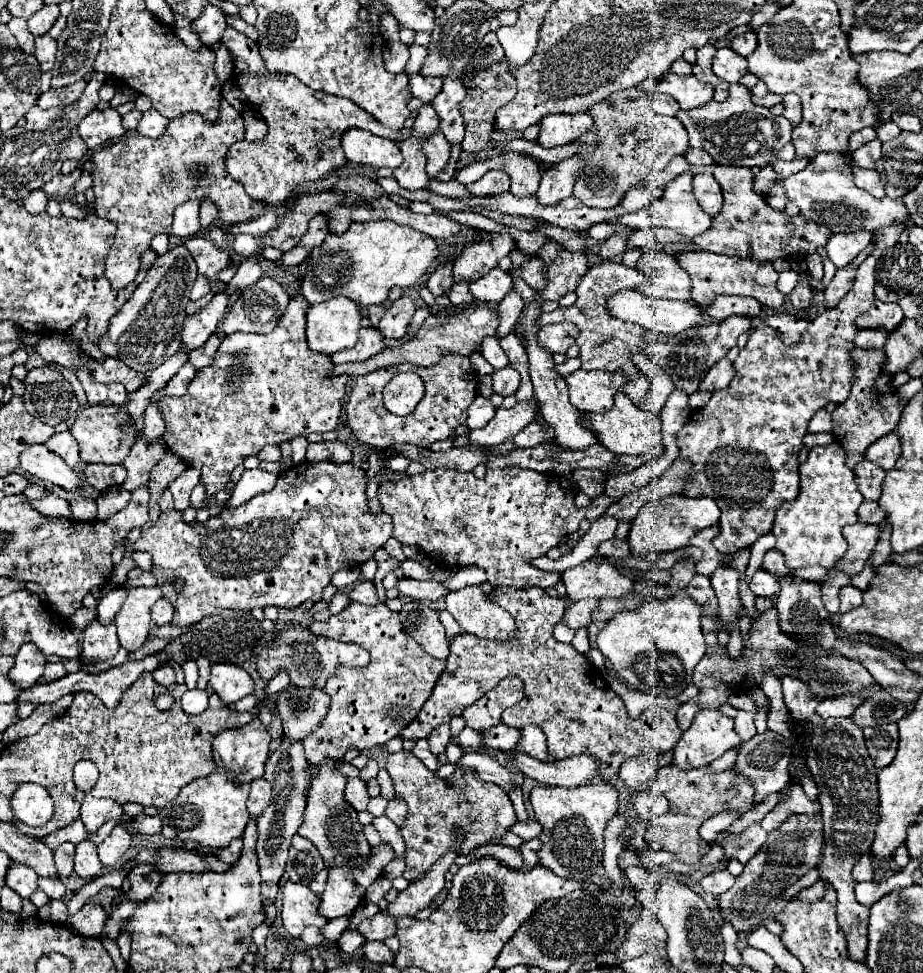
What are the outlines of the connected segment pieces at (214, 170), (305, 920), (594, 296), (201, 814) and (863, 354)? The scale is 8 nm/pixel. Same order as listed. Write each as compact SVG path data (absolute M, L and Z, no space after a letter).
M222 99L220 105L220 117L216 123L208 123L200 113L186 113L178 119L172 119L168 129L164 131L164 135L150 139L150 137L142 137L142 135L132 135L120 143L114 143L110 147L104 147L100 151L96 151L90 161L86 161L82 165L82 169L90 169L92 177L94 177L94 211L100 217L112 219L117 223L117 232L115 241L109 251L108 259L106 259L106 279L110 281L112 289L124 289L128 287L138 271L140 271L140 255L150 247L152 237L156 237L158 233L166 233L172 235L172 215L174 209L178 205L182 205L188 199L198 199L202 201L204 197L210 197L218 209L220 209L220 221L224 225L234 225L240 221L250 221L258 215L264 213L264 203L258 203L254 199L250 199L242 187L242 183L238 183L236 179L232 179L226 171L226 153L228 153L228 145L238 143L244 139L244 119L242 113L236 111L226 99Z
M288 881L282 891L282 925L288 937L298 939L304 927L324 927L328 919L318 915L320 899L308 889L308 885Z
M600 261L588 269L588 273L582 277L576 293L578 299L572 307L558 307L552 313L544 313L540 317L540 325L546 325L549 322L570 321L576 323L580 329L580 335L576 339L576 345L580 347L580 359L582 359L582 369L600 369L600 371L616 371L622 369L628 375L628 383L624 385L622 393L626 393L634 405L638 405L646 393L648 393L648 379L642 375L642 371L630 361L632 353L642 351L644 345L648 345L648 331L636 323L626 323L612 319L606 311L606 301L610 295L614 295L620 289L636 289L642 285L648 277L632 267L626 267L624 263L612 263L612 261Z
M216 767L216 771L208 777L194 779L192 783L184 785L172 803L168 807L160 809L160 819L162 819L162 835L166 839L194 839L202 847L210 849L224 849L230 845L232 839L242 837L244 827L250 819L246 811L246 799L250 793L250 785L236 785L222 773L224 767Z
M852 347L850 361L854 365L852 391L850 397L832 411L830 433L848 453L864 455L868 445L896 429L896 423L906 401L898 395L898 389L892 383L892 375L884 375L884 349L862 351L860 347Z

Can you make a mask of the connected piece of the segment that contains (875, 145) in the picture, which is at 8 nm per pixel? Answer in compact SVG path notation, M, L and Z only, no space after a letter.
M876 139L876 141L870 141L866 145L862 145L860 149L856 149L852 153L852 159L854 159L854 165L856 167L864 167L864 169L874 169L876 167L876 161L880 159L882 151L880 151L882 143Z

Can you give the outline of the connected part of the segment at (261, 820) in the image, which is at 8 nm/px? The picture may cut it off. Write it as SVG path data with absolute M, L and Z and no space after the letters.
M284 739L282 747L274 751L266 763L264 779L272 783L272 803L264 811L264 815L258 817L258 845L256 845L256 855L258 855L260 875L262 875L262 899L276 897L278 881L286 867L290 841L298 833L300 823L304 823L304 803L306 803L304 789L308 787L306 765L308 761L304 757L302 743L288 741L288 739Z

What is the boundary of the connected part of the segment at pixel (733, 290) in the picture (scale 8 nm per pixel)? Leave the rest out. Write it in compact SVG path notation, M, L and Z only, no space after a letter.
M680 251L674 255L674 259L692 279L690 295L700 305L710 305L718 295L748 295L760 301L762 305L774 309L784 305L784 295L776 289L778 271L772 267L770 261L750 261L710 251Z

